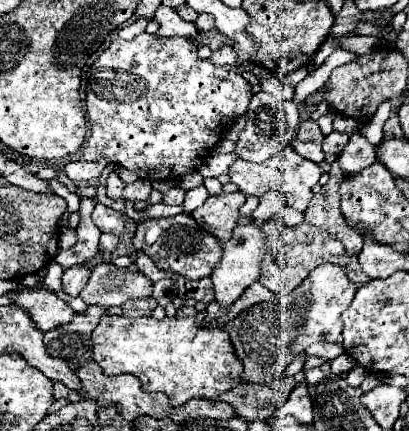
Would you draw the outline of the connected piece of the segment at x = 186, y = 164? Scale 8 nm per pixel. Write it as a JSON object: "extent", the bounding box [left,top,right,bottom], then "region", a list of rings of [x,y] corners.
{"extent":[82,32,250,182],"region":[[[148,32],[134,40],[114,38],[90,68],[86,84],[90,138],[82,150],[82,160],[96,162],[100,158],[110,158],[118,166],[150,182],[194,172],[220,140],[218,134],[224,132],[224,126],[246,112],[250,98],[250,84],[236,68],[212,66],[210,60],[200,60],[196,44],[188,38],[158,38]]]}

